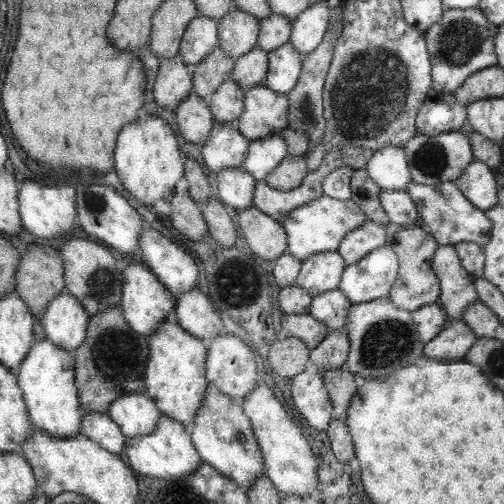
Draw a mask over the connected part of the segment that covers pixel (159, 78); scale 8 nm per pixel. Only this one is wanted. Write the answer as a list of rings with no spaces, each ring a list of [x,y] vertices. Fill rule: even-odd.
[[[173,59],[158,61],[152,94],[159,107],[172,113],[187,96],[187,88],[191,90],[191,74],[187,78],[187,68],[183,62],[173,62]]]

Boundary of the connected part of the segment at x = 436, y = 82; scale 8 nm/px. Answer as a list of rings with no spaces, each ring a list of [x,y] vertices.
[[[479,8],[444,9],[437,23],[425,32],[428,54],[432,60],[432,86],[437,91],[455,91],[469,75],[497,64],[495,37],[497,27]]]

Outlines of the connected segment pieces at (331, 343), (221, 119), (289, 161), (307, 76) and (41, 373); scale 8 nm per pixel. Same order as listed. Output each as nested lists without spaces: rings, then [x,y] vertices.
[[[343,328],[330,331],[325,338],[310,350],[308,359],[317,367],[318,374],[339,369],[345,363],[349,341]]]
[[[226,80],[207,99],[215,123],[233,124],[244,112],[244,92],[236,81]]]
[[[286,154],[283,162],[264,181],[274,189],[290,191],[299,187],[308,175],[307,167],[303,156]]]
[[[335,19],[332,22],[333,34],[325,35],[323,42],[317,46],[315,51],[303,55],[303,66],[296,86],[286,94],[288,99],[288,123],[293,129],[307,134],[309,147],[321,143],[327,130],[323,106],[324,80],[327,78],[328,68],[331,66],[333,46],[342,32],[342,27],[342,22]]]
[[[46,338],[39,340],[29,347],[16,377],[32,424],[51,437],[69,439],[77,434],[81,412],[77,402],[78,390],[73,386],[73,355]]]

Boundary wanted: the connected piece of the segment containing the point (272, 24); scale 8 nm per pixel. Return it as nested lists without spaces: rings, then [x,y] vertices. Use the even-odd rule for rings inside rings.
[[[271,14],[259,20],[257,47],[265,52],[275,51],[291,39],[292,24],[284,16]]]

